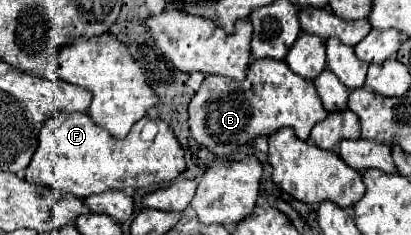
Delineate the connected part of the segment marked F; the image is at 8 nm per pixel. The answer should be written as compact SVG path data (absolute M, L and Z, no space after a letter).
M57 114L57 118L49 118L41 128L37 150L25 170L25 180L49 187L53 194L85 198L111 188L147 188L151 184L169 182L183 170L183 148L169 124L161 118L151 120L145 116L133 124L127 138L117 140L87 114Z

